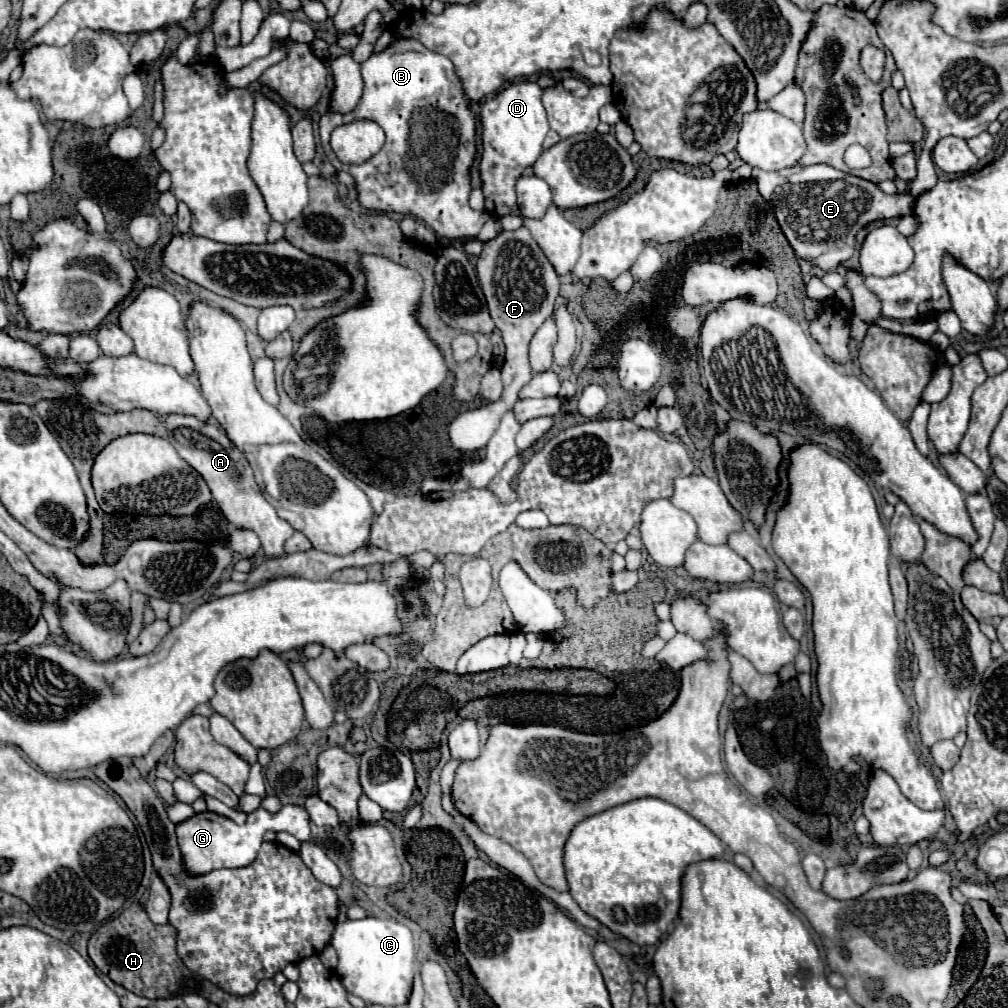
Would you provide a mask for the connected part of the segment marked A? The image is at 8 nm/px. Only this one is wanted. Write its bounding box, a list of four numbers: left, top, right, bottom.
[166,414,294,558]

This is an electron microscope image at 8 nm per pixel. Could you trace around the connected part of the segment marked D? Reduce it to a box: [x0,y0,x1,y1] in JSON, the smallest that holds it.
[478,82,548,218]

